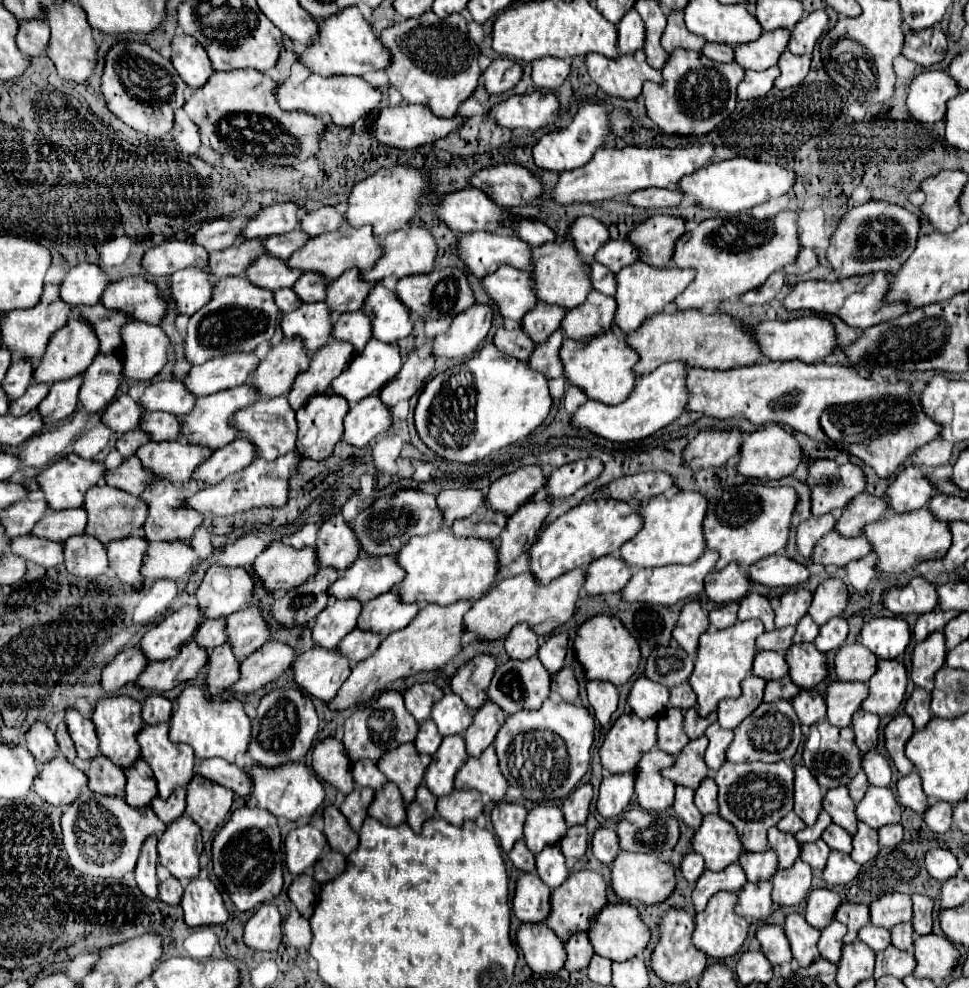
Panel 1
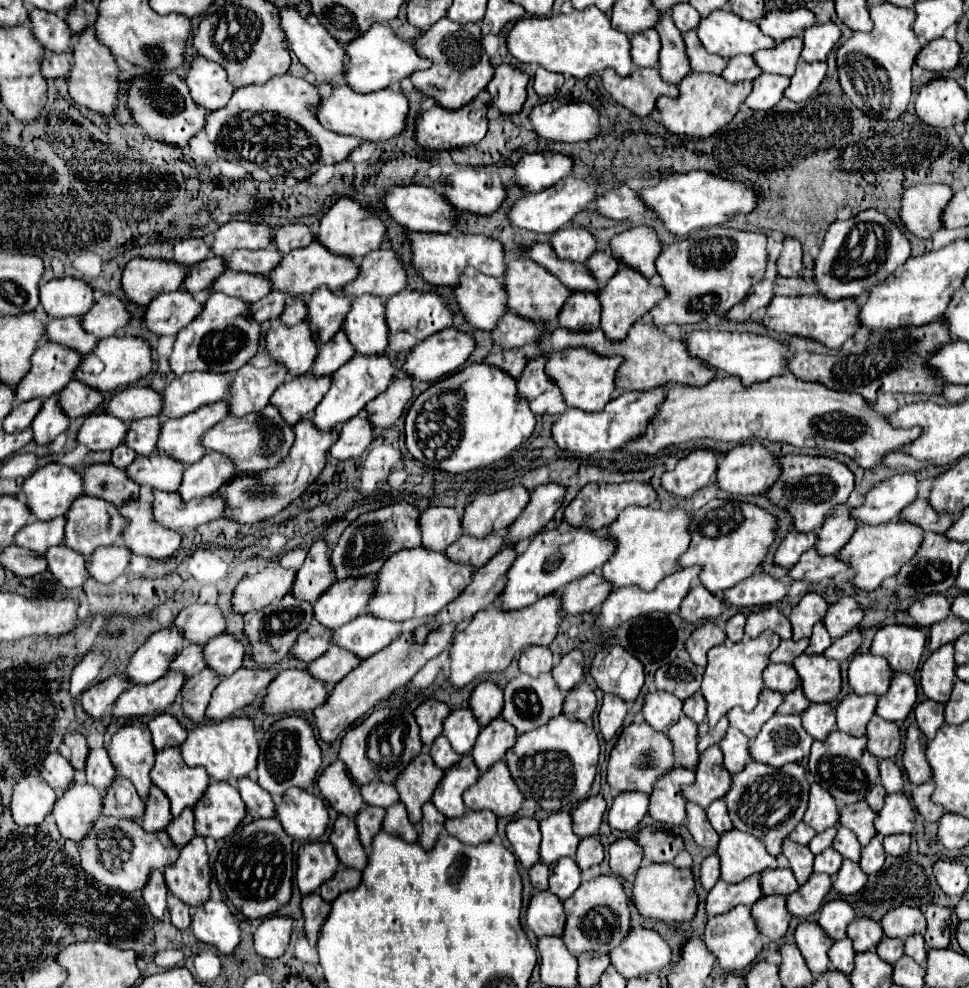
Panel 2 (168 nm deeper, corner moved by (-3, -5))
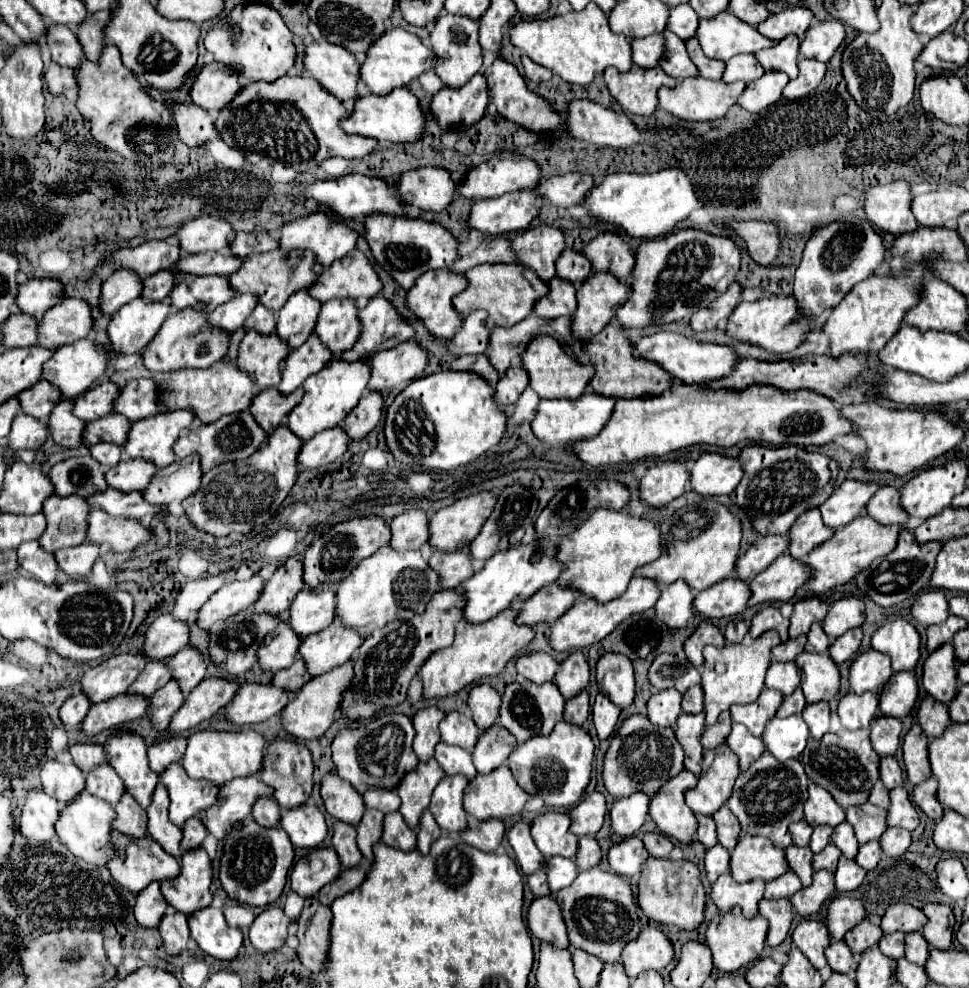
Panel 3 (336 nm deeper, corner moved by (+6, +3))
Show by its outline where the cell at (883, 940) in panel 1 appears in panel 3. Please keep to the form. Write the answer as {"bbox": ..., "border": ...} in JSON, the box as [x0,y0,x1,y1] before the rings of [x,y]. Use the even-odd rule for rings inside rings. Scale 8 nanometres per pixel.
{"bbox":[879,932,905,960],"border":[[[903,932],[883,934],[883,938],[879,940],[879,950],[881,950],[885,956],[897,960],[897,958],[903,956],[903,938],[905,938]]]}

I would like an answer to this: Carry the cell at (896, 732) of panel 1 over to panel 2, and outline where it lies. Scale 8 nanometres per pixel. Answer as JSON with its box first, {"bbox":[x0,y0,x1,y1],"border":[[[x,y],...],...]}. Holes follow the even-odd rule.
{"bbox":[902,724,932,784],"border":[[[910,724],[906,730],[902,764],[912,784],[924,784],[932,778],[932,768],[926,760],[926,736],[920,732],[918,724]]]}

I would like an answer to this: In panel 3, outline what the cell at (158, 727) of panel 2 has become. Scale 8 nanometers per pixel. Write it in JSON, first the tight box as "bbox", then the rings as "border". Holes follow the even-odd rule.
{"bbox":[147,736,187,774],"border":[[[167,736],[167,738],[159,738],[157,742],[153,742],[147,748],[147,756],[149,756],[149,764],[151,768],[161,774],[161,768],[165,768],[165,764],[171,762],[181,762],[181,756],[185,752],[187,740],[181,736]]]}

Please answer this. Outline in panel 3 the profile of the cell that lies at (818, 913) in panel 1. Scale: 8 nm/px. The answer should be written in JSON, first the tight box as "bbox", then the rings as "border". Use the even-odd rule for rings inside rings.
{"bbox":[827,896,865,940],"border":[[[835,896],[827,904],[827,930],[835,940],[841,940],[847,930],[851,930],[859,920],[865,918],[865,908],[859,900],[849,896]]]}

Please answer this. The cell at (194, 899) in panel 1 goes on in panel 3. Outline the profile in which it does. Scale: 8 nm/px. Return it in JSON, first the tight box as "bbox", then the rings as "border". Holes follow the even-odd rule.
{"bbox":[189,906,243,960],"border":[[[215,906],[193,912],[189,916],[189,930],[199,948],[219,960],[233,960],[243,942],[241,930],[229,928],[223,910]]]}

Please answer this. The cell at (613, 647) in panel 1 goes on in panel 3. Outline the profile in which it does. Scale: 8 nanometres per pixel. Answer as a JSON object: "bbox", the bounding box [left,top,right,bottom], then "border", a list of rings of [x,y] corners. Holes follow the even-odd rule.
{"bbox":[597,654,635,708],"border":[[[603,654],[597,660],[597,684],[613,704],[627,708],[635,696],[633,664],[623,654]]]}

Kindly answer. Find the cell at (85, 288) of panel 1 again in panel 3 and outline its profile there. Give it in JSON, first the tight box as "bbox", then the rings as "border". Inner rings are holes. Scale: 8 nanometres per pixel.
{"bbox":[17,278,63,316],"border":[[[33,278],[19,286],[17,294],[17,306],[21,312],[31,316],[41,316],[41,312],[47,312],[53,308],[53,304],[61,302],[63,298],[63,282],[55,278]]]}

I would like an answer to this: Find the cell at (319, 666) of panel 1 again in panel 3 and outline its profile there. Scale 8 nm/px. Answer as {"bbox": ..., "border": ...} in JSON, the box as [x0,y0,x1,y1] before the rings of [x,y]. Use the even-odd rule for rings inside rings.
{"bbox":[227,682,291,726],"border":[[[243,682],[227,706],[227,718],[239,726],[265,722],[271,716],[279,716],[289,700],[291,692],[277,688],[273,682]]]}

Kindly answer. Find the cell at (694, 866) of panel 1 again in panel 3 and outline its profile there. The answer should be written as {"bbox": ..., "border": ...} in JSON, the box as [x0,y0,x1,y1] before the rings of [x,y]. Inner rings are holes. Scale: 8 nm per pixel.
{"bbox":[703,844,729,882],"border":[[[715,844],[713,848],[709,848],[705,852],[703,866],[705,866],[707,880],[709,882],[715,882],[723,872],[729,870],[729,850],[721,848],[721,844]]]}

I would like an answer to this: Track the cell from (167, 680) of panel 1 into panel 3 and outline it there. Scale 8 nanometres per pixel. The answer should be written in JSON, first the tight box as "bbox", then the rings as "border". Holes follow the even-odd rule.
{"bbox":[81,696,149,736],"border":[[[115,696],[113,700],[105,700],[101,704],[93,704],[89,714],[85,716],[81,728],[87,736],[93,736],[101,730],[113,730],[119,724],[125,724],[135,718],[143,718],[149,710],[149,700],[141,700],[141,696]]]}

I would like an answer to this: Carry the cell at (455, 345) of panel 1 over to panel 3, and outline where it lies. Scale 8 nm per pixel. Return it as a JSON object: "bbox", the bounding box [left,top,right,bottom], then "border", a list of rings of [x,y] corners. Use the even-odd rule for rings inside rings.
{"bbox":[369,340,429,392],"border":[[[409,340],[391,350],[377,352],[371,358],[369,390],[389,392],[407,386],[423,374],[429,364],[429,352],[419,342]]]}

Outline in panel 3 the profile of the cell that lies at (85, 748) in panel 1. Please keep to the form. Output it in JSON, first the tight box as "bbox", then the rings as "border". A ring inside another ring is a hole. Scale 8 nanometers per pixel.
{"bbox":[85,764,125,804],"border":[[[103,764],[101,768],[93,768],[93,772],[87,772],[85,790],[93,796],[99,796],[101,800],[117,804],[117,800],[125,792],[125,786],[113,768],[109,764]]]}

